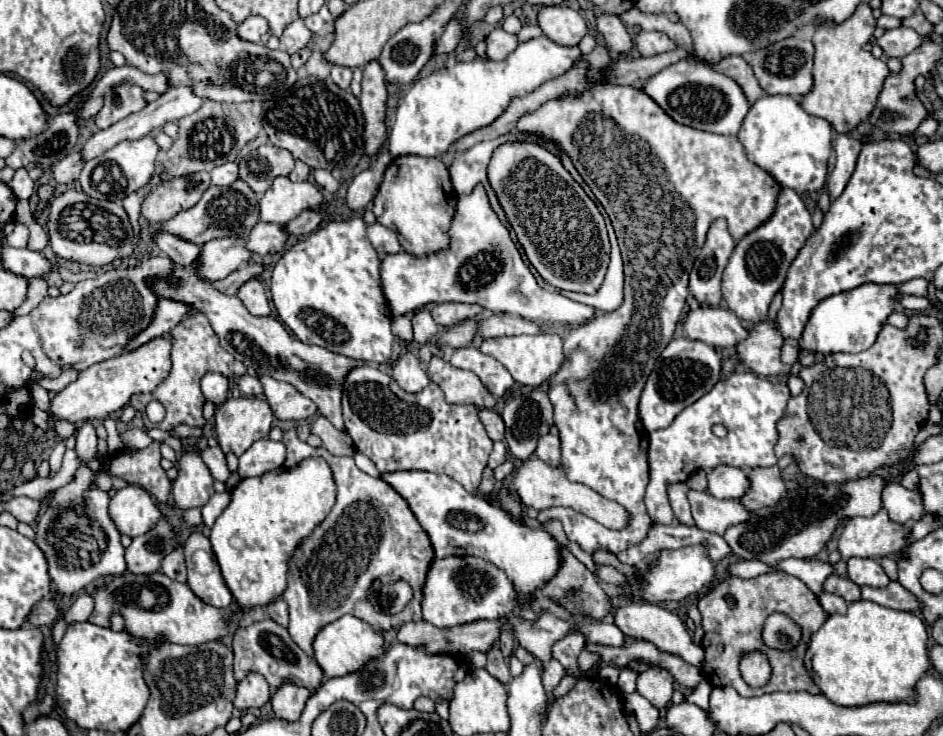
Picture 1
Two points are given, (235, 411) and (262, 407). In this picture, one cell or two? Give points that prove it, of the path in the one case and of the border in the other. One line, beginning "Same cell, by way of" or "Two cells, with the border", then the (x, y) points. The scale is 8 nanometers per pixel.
Same cell, by way of (240, 407)

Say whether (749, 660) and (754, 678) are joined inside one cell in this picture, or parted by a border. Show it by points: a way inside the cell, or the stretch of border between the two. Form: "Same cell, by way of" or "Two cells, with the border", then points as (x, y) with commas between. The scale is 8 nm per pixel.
Same cell, by way of (750, 669)

